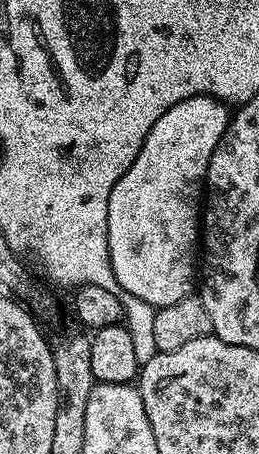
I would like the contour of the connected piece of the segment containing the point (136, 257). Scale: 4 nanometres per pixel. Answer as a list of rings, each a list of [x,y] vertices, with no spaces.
[[[192,96],[171,106],[171,110],[167,110],[167,114],[163,114],[163,118],[159,118],[159,122],[155,122],[155,126],[151,126],[135,162],[131,162],[127,174],[123,174],[123,178],[119,178],[119,182],[115,182],[115,186],[111,190],[111,198],[107,202],[107,246],[111,258],[111,270],[115,272],[118,289],[126,297],[128,297],[127,295],[134,296],[135,299],[150,304],[150,309],[156,310],[163,306],[171,306],[171,302],[179,302],[179,298],[190,295],[194,291],[195,269],[199,264],[199,221],[203,215],[203,181],[209,172],[211,154],[215,154],[215,146],[219,142],[219,138],[223,138],[230,119],[230,105],[213,96]]]

